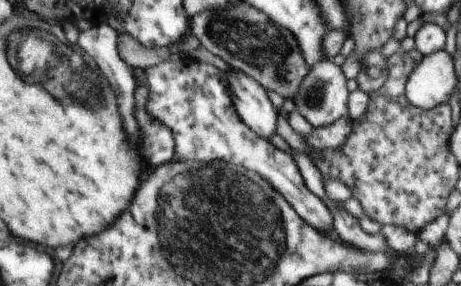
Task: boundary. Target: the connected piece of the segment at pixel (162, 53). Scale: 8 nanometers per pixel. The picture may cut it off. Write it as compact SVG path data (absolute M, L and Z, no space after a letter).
M128 32L119 33L120 57L133 68L148 68L157 66L170 58L170 48L167 47L146 47L143 46L134 36Z

